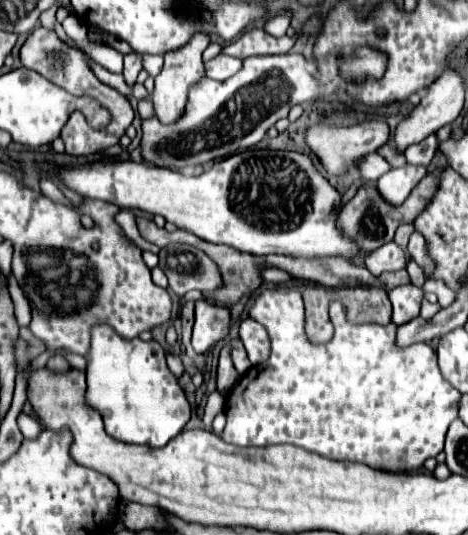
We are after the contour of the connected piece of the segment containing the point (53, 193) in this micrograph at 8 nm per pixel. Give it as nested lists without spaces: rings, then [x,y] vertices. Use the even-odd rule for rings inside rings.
[[[43,178],[41,182],[39,182],[39,188],[41,188],[41,192],[45,194],[45,196],[49,196],[49,198],[53,198],[53,200],[57,200],[57,202],[69,202],[63,194],[61,194],[61,190],[49,180],[49,178]]]

